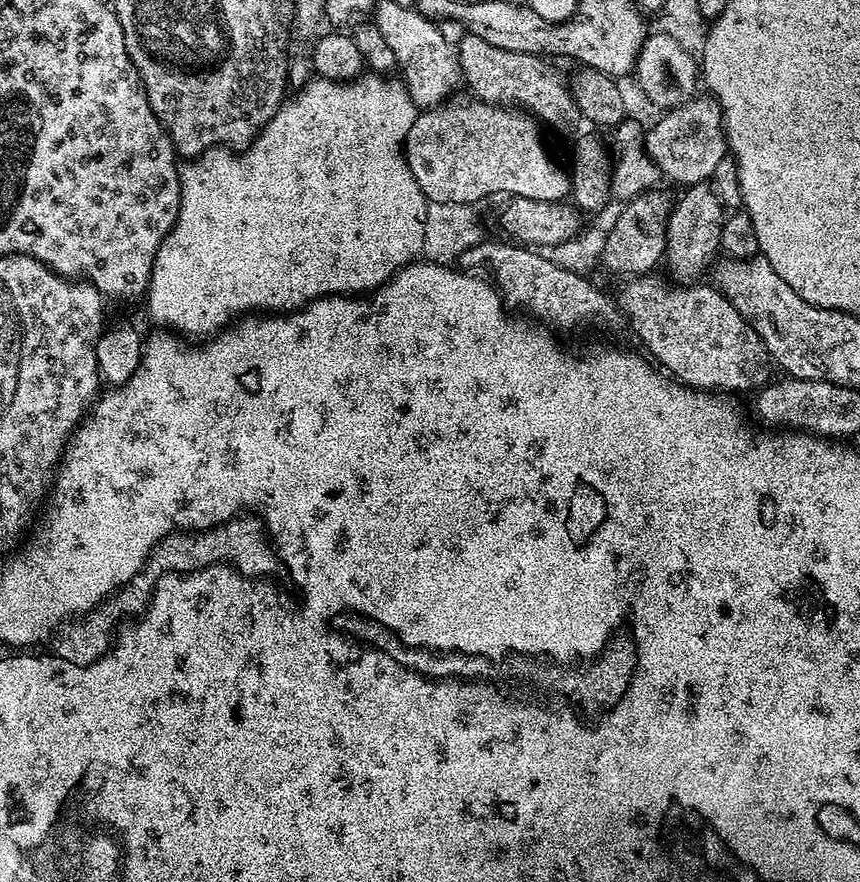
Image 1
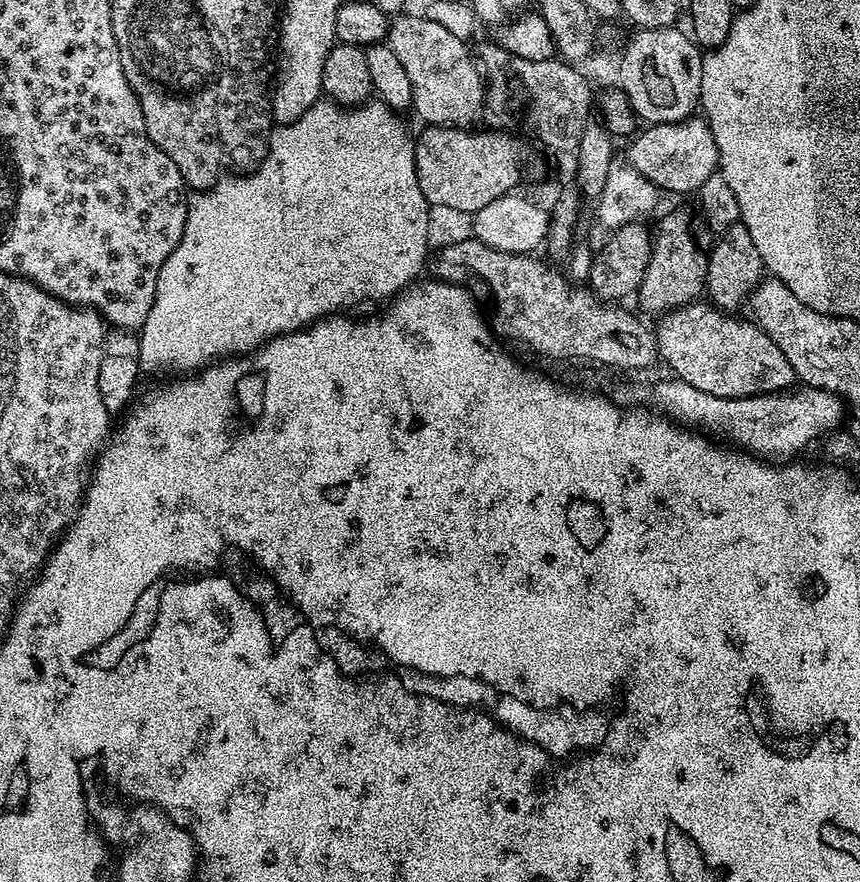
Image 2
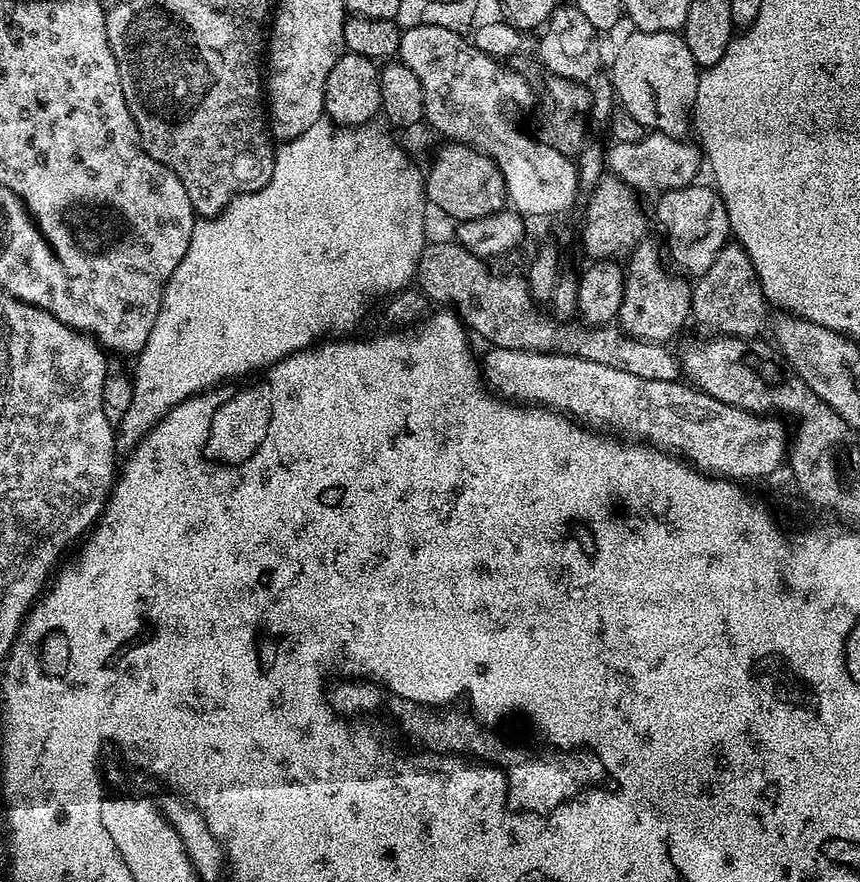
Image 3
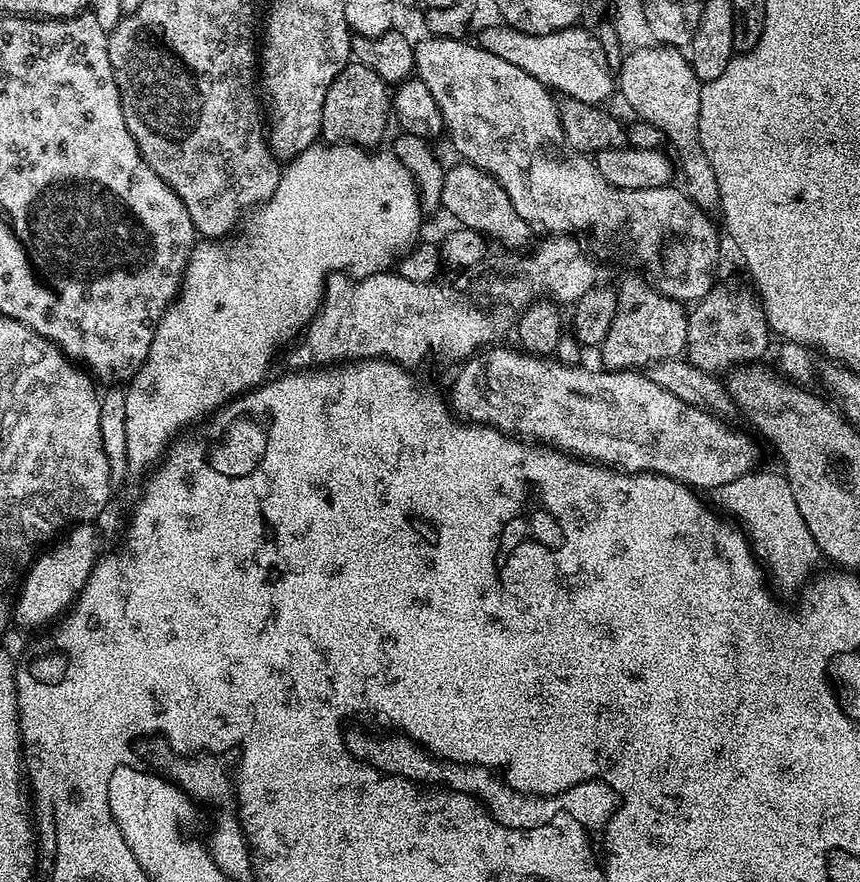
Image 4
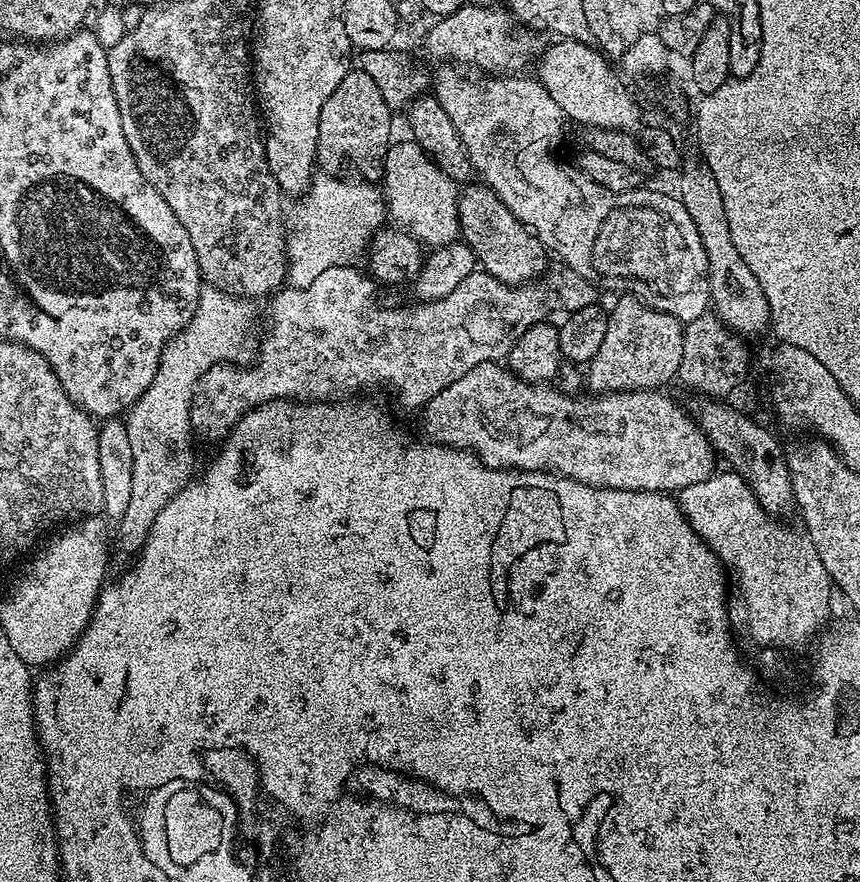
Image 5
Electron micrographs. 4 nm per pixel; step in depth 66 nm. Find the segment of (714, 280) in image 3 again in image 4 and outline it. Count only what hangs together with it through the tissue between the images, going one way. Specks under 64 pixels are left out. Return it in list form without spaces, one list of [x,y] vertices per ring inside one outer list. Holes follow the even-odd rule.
[[[714,286],[691,305],[686,326],[688,363],[702,372],[724,374],[763,357],[760,355],[767,350],[770,337],[768,317],[764,314],[764,305],[760,303],[757,293],[751,287],[748,288]]]

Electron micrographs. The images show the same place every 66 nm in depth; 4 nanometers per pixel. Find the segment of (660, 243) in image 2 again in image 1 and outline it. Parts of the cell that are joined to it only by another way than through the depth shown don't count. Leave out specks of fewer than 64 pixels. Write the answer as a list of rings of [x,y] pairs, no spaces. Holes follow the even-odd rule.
[[[711,183],[690,184],[672,205],[668,216],[668,233],[666,234],[667,275],[676,282],[696,282],[708,268],[712,255],[717,255],[720,235],[726,215],[726,205],[718,198]],[[672,275],[672,276],[671,276]]]

